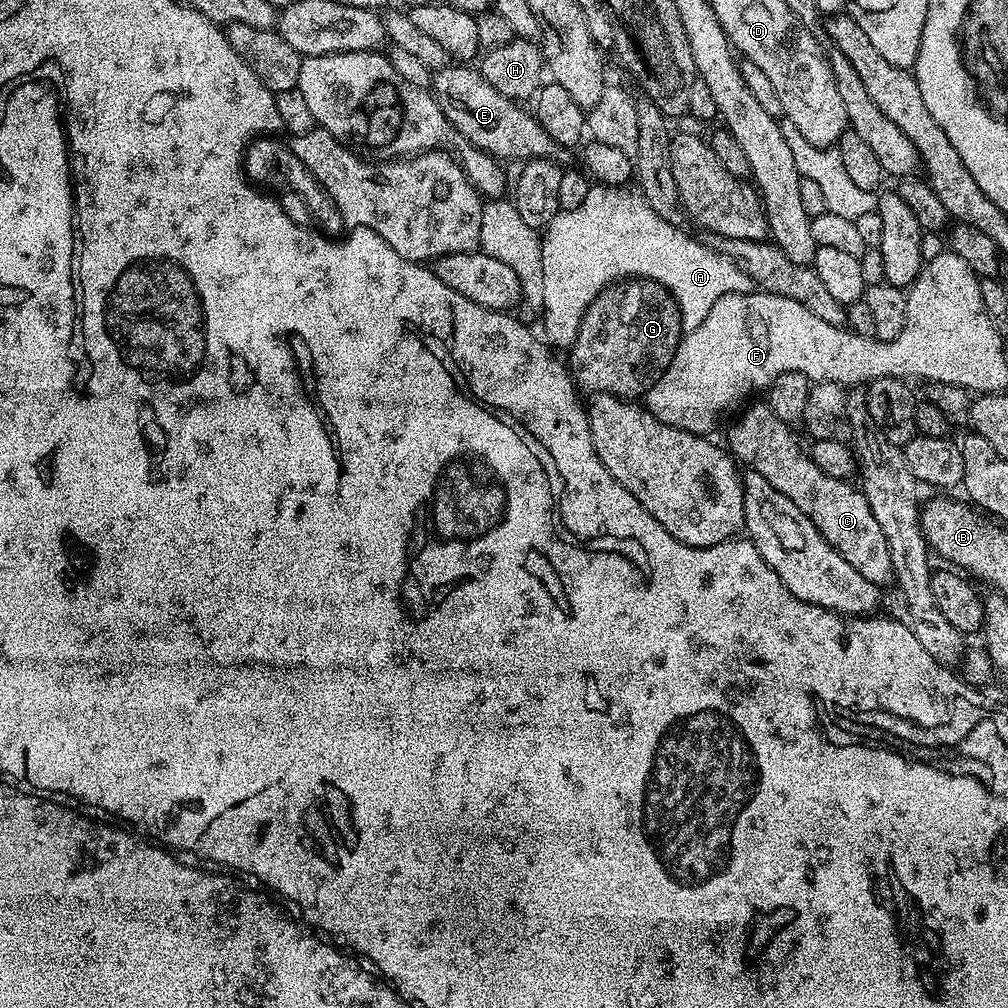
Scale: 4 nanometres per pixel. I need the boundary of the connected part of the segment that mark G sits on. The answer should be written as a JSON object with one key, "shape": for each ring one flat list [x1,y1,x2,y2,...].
{"shape":[[625,278,603,288,590,302,580,322,580,329,571,348,567,349,566,367,581,393,605,392,621,398,644,398,658,382,658,378,670,366,682,339,680,308,672,293,653,280]]}

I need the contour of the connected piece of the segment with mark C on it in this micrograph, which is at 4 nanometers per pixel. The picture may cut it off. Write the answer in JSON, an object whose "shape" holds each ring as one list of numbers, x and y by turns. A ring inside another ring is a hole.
{"shape":[[767,402,751,404,729,426,727,451,745,469,762,474,762,478,766,478,766,482,770,482,778,494,786,494,786,498,790,498,790,502,794,502,794,506,798,506,798,510,802,510,802,514,806,514,806,518,818,526,822,538,826,538,826,542,830,542,830,546,834,546,834,550,838,550,838,554,842,554,842,558,846,558,846,562,850,562,858,574,877,586,891,581,894,575,890,546,863,491,859,487,851,488,853,485,849,481,830,478,830,474,823,472,812,461,811,455,804,453,803,456,795,434,788,429,791,428,789,421,778,418]]}

